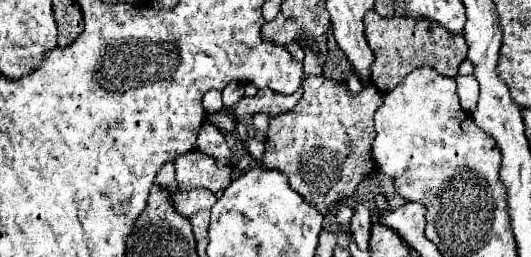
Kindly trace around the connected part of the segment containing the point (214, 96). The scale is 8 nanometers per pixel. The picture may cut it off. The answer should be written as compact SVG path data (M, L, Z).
M215 89L207 91L203 97L203 107L206 113L219 112L223 107L221 92Z

